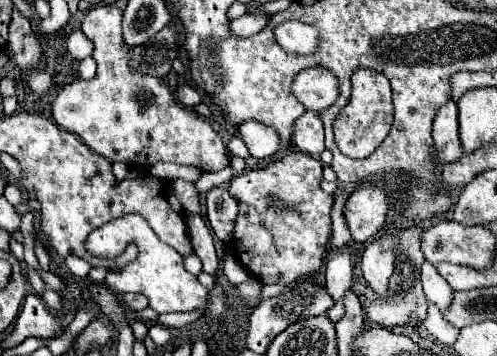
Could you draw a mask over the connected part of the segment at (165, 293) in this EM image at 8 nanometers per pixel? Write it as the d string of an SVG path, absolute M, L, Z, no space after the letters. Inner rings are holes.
M126 216L126 218L118 218L114 222L108 222L108 224L114 224L114 238L116 240L132 240L136 242L138 246L138 258L128 264L120 274L114 274L110 272L106 276L106 284L116 292L116 294L126 294L126 292L140 292L144 294L148 300L150 300L150 308L154 308L156 312L192 312L200 306L206 306L208 304L208 290L198 282L196 276L192 276L190 272L184 270L184 260L182 256L168 244L164 244L154 232L150 226L146 226L144 220L140 220L140 216Z

